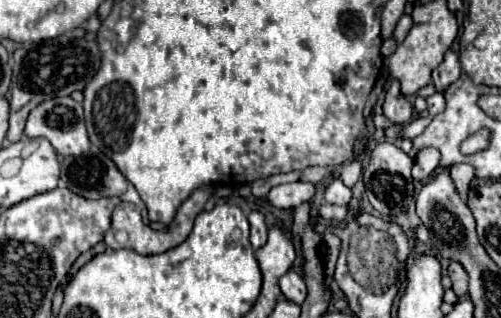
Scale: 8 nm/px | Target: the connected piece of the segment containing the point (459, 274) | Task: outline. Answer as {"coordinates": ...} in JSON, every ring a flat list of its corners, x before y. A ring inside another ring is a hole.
{"coordinates":[[451,262,449,264,449,278,451,278,451,282,453,282,453,290,455,290,455,294,459,296,459,298,463,298,465,294,467,294,467,272,465,272,465,268,461,268,461,264,457,264,457,262]]}

